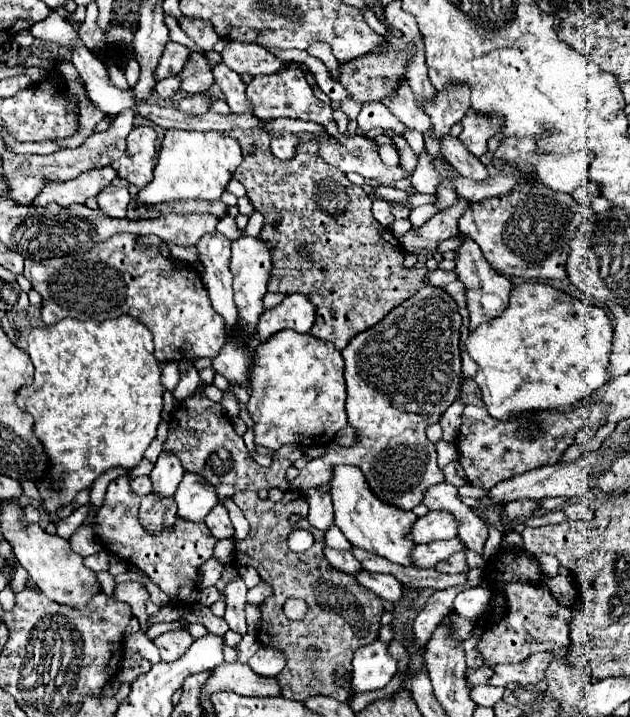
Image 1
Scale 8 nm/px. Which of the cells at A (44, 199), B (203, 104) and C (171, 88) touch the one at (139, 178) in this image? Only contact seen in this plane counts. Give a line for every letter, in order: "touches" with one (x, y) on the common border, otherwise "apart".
A: touches (114, 170)
B: apart
C: apart

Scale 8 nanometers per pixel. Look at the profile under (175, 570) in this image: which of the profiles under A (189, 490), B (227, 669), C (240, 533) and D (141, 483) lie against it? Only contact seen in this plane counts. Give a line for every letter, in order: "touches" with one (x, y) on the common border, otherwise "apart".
A: touches (189, 520)
B: apart
C: apart
D: touches (132, 489)

